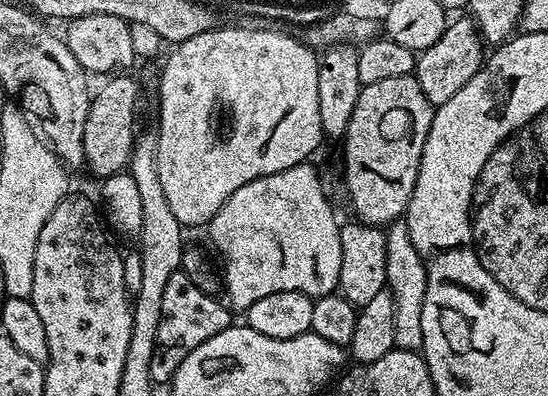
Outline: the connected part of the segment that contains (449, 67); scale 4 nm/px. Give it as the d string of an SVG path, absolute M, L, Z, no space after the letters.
M463 17L452 18L445 33L441 33L441 37L437 37L437 41L429 45L429 49L420 51L415 56L415 80L417 85L421 85L421 93L425 93L425 97L433 105L449 101L449 97L453 97L457 89L469 85L469 77L476 75L485 62L485 44L475 26L475 20L470 17L459 18Z

